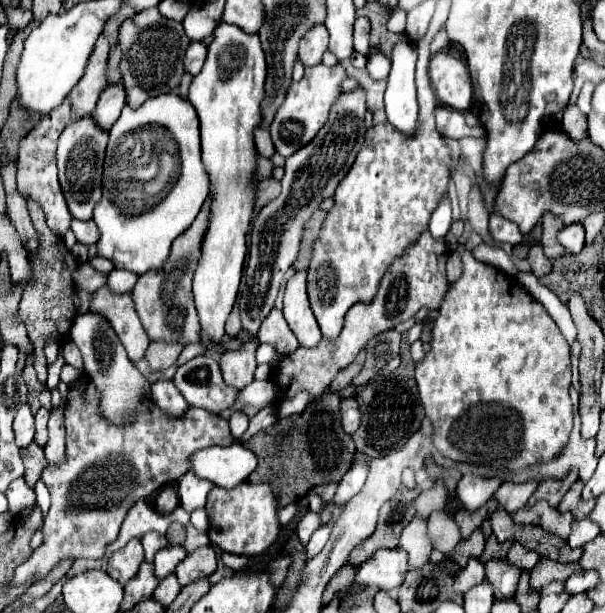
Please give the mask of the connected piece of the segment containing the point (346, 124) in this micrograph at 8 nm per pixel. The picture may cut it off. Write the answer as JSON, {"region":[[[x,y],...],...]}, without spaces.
{"region":[[[362,87],[350,93],[342,93],[342,97],[338,97],[338,101],[332,105],[330,117],[326,125],[318,131],[318,137],[314,137],[310,145],[304,145],[302,149],[298,149],[298,153],[290,155],[290,159],[286,159],[282,193],[274,201],[264,205],[262,211],[252,221],[250,247],[248,247],[248,259],[246,259],[246,279],[238,295],[242,331],[246,331],[250,337],[242,341],[240,349],[226,351],[222,355],[220,369],[226,385],[244,389],[254,381],[254,369],[256,369],[254,351],[260,345],[260,341],[256,339],[258,327],[272,311],[280,281],[286,269],[294,263],[298,255],[306,221],[318,209],[322,199],[334,195],[338,183],[342,181],[342,177],[346,177],[346,173],[350,171],[350,165],[354,163],[362,147],[364,131],[366,131],[364,113],[366,113],[366,93]]]}

